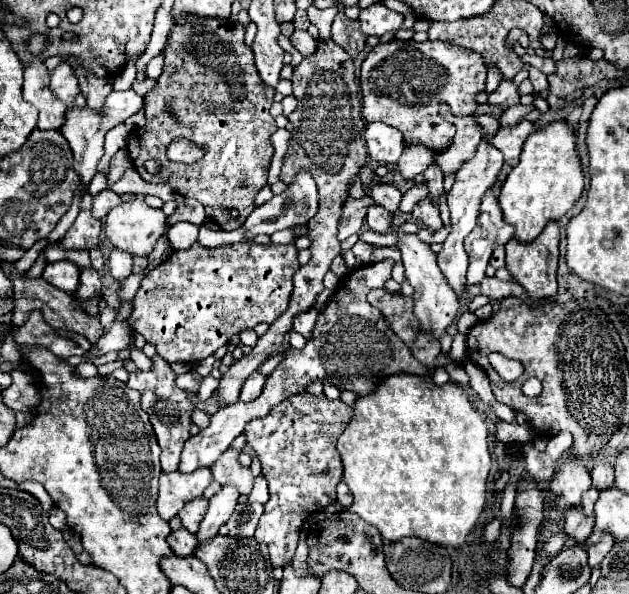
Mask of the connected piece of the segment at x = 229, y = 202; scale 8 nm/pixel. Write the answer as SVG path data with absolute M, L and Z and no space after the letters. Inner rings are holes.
M178 17L178 21L174 21L170 29L162 55L164 55L162 75L156 79L156 87L152 87L146 93L146 105L144 105L146 125L134 129L128 139L130 159L146 183L160 183L160 181L170 183L170 187L176 193L198 199L204 205L208 219L216 221L224 231L234 231L254 211L254 197L266 185L266 177L268 177L268 169L274 153L270 137L278 129L274 117L268 113L276 91L268 85L262 85L262 79L258 77L258 71L254 65L254 53L244 43L244 25L232 19ZM192 105L196 105L196 123L192 123L190 127L184 127L188 125L184 121L192 119L194 115ZM182 135L206 149L206 155L200 161L192 165L184 165L184 163L172 163L166 159L166 147L176 137L182 137ZM150 157L158 159L162 165L160 173L156 175L150 175L144 169L144 161ZM232 209L240 213L238 219L230 215Z

